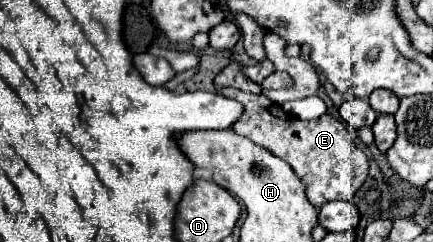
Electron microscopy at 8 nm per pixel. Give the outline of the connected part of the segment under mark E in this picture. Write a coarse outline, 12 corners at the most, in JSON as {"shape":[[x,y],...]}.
{"shape":[[264,94],[234,132],[288,162],[320,208],[364,184],[368,158],[334,116],[304,122]]}

